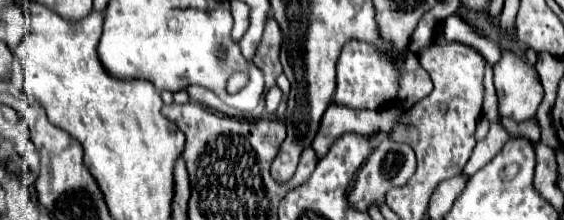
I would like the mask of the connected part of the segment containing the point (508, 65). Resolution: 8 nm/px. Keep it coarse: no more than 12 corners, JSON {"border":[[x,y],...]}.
{"border":[[511,50],[493,66],[501,115],[534,115],[545,94]]}

